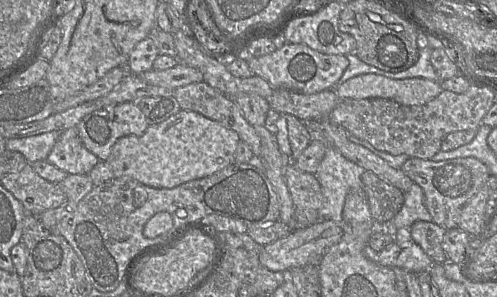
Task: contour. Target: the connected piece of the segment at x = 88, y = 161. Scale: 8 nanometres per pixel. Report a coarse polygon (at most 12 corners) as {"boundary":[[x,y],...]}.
{"boundary":[[76,127],[62,131],[47,162],[89,174],[100,159]]}

